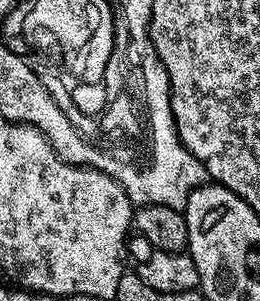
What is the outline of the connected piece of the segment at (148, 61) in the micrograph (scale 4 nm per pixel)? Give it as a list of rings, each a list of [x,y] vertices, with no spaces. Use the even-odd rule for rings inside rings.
[[[130,24],[122,25],[124,32],[132,32],[134,50],[142,58],[142,66],[144,66],[144,74],[146,74],[146,88],[148,88],[148,98],[150,98],[150,108],[152,108],[152,122],[154,122],[154,136],[156,136],[156,150],[154,150],[152,168],[148,168],[148,172],[144,172],[144,176],[130,176],[128,172],[132,172],[132,168],[128,168],[128,166],[124,168],[122,164],[120,166],[112,164],[112,158],[108,154],[92,150],[84,142],[80,142],[80,138],[74,134],[70,124],[64,120],[64,116],[52,104],[48,94],[46,94],[46,110],[32,110],[32,120],[25,120],[24,123],[41,130],[48,138],[48,143],[56,149],[58,157],[64,159],[65,162],[71,162],[74,166],[88,166],[92,170],[100,170],[102,173],[110,172],[110,177],[118,176],[118,180],[122,178],[122,188],[128,194],[128,199],[137,207],[169,206],[175,210],[183,211],[184,206],[188,203],[190,192],[194,192],[197,186],[205,181],[206,171],[200,161],[197,159],[190,160],[192,154],[184,146],[174,148],[178,152],[168,152],[172,148],[166,148],[166,154],[164,154],[164,148],[162,148],[164,132],[162,130],[168,132],[166,136],[170,140],[172,140],[172,136],[176,131],[176,121],[172,115],[172,89],[168,87],[168,73],[164,65],[161,64],[160,58],[156,55],[156,49],[152,47],[152,39],[148,37],[148,24],[142,24],[142,28],[130,28]],[[58,142],[62,142],[62,146],[59,146],[59,148]],[[154,176],[160,178],[160,180],[154,180]]]

